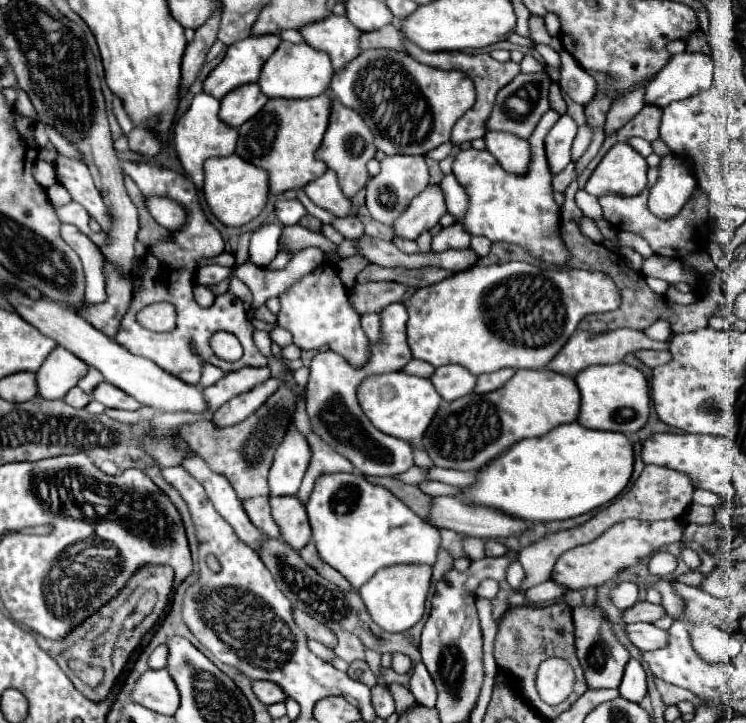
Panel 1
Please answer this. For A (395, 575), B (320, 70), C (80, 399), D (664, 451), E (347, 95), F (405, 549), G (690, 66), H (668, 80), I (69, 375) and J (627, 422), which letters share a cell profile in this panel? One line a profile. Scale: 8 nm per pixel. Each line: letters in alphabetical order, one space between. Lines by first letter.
A
B
C
D
E
F
G H
I
J

